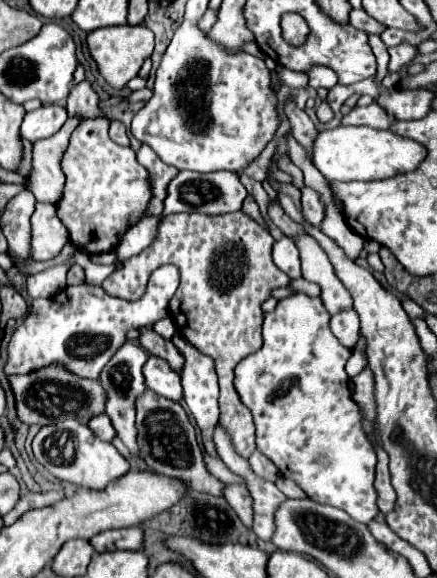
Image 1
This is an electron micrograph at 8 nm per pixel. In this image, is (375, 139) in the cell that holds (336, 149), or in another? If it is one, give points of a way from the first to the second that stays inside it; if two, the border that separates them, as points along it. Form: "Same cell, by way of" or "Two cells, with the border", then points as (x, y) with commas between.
Same cell, by way of (355, 139)

